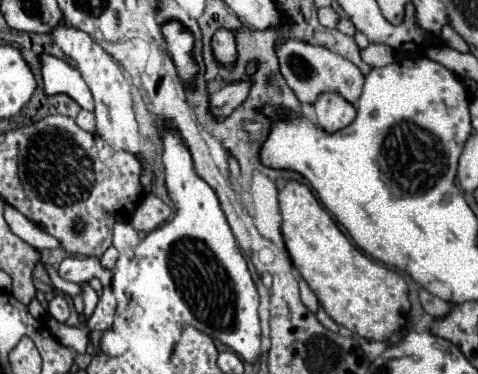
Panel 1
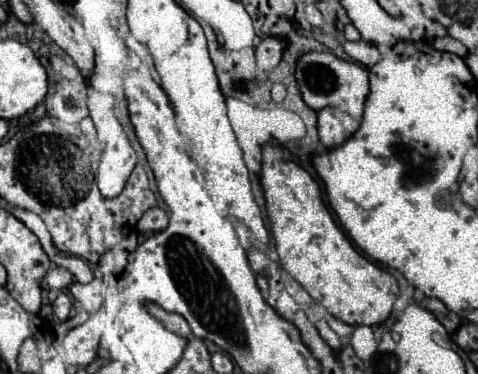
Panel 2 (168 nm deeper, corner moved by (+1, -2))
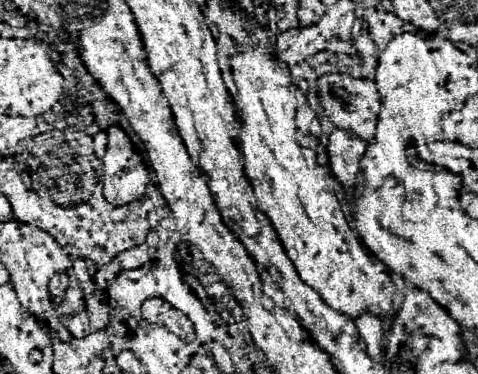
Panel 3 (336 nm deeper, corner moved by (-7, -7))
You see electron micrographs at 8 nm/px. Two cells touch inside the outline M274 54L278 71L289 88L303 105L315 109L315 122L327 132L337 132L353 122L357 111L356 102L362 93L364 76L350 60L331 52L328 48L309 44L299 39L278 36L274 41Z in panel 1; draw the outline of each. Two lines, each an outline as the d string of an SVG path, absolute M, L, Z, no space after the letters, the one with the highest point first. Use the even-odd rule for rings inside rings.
M278 36L274 41L274 54L278 61L278 71L289 88L303 105L311 107L320 94L339 92L345 100L356 105L364 86L364 76L350 60L331 52L328 48L309 44L299 39Z
M324 92L311 105L317 112L315 122L327 132L337 132L353 122L357 111L356 105L351 104L339 92Z

